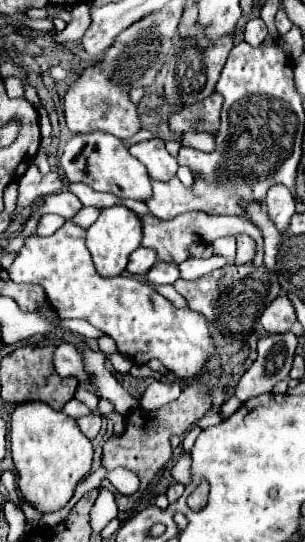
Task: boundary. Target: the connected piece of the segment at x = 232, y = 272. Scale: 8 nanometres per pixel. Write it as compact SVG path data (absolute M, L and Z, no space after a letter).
M226 264L224 268L214 270L204 278L196 278L194 282L178 278L174 282L174 288L186 298L192 310L204 314L224 336L238 340L244 340L254 332L254 324L258 322L260 312L264 312L266 304L280 296L280 284L276 278L272 278L264 266L258 268L252 264Z

